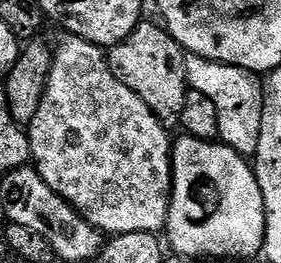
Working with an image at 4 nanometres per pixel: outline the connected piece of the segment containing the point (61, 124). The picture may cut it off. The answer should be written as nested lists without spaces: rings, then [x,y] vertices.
[[[64,34],[62,38],[59,44],[54,44],[43,100],[27,131],[35,172],[53,193],[60,195],[104,236],[162,232],[171,208],[173,139],[167,136],[168,128],[152,113],[149,105],[133,93],[133,89],[115,78],[104,48],[76,35]]]

